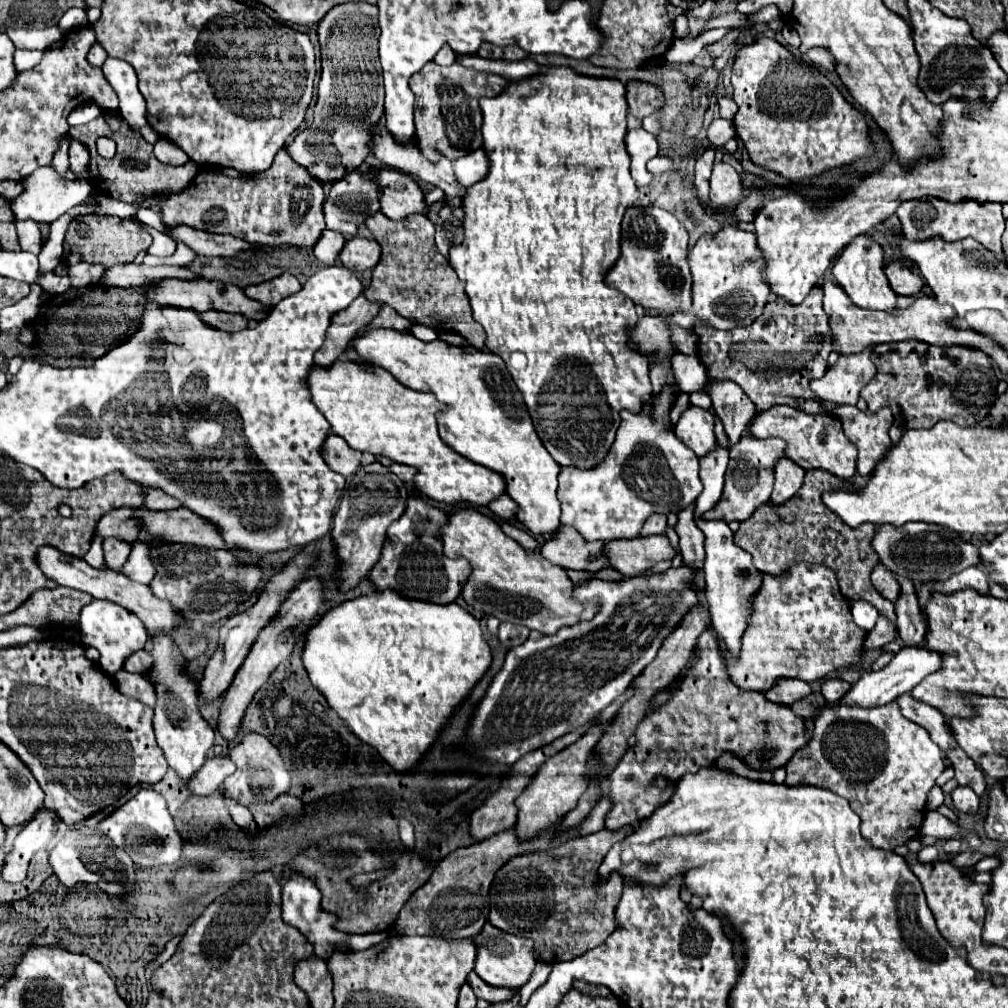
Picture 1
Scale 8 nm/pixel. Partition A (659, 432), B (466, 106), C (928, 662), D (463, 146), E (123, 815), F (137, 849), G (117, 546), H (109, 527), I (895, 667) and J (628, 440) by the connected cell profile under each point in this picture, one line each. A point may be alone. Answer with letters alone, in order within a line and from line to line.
A J
B D
C I
E F
G
H

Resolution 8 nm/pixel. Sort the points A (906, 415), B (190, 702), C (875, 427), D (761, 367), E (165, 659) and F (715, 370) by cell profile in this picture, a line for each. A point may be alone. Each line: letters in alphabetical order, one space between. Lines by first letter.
A
B E
C
D F

